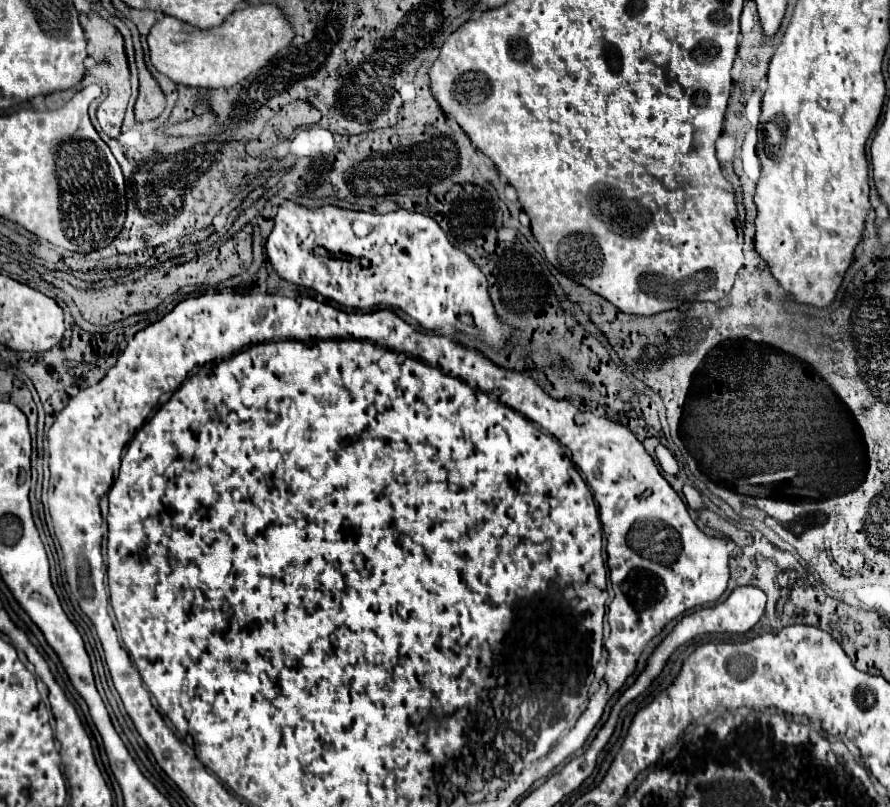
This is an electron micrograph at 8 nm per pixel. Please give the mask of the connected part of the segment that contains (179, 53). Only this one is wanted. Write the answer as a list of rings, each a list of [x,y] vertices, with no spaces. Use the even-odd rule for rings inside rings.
[[[257,4],[237,10],[217,28],[195,28],[177,18],[165,16],[157,22],[149,36],[149,52],[153,66],[177,84],[193,88],[229,88],[263,68],[281,48],[295,38],[295,30],[287,22],[285,12],[275,4]]]

